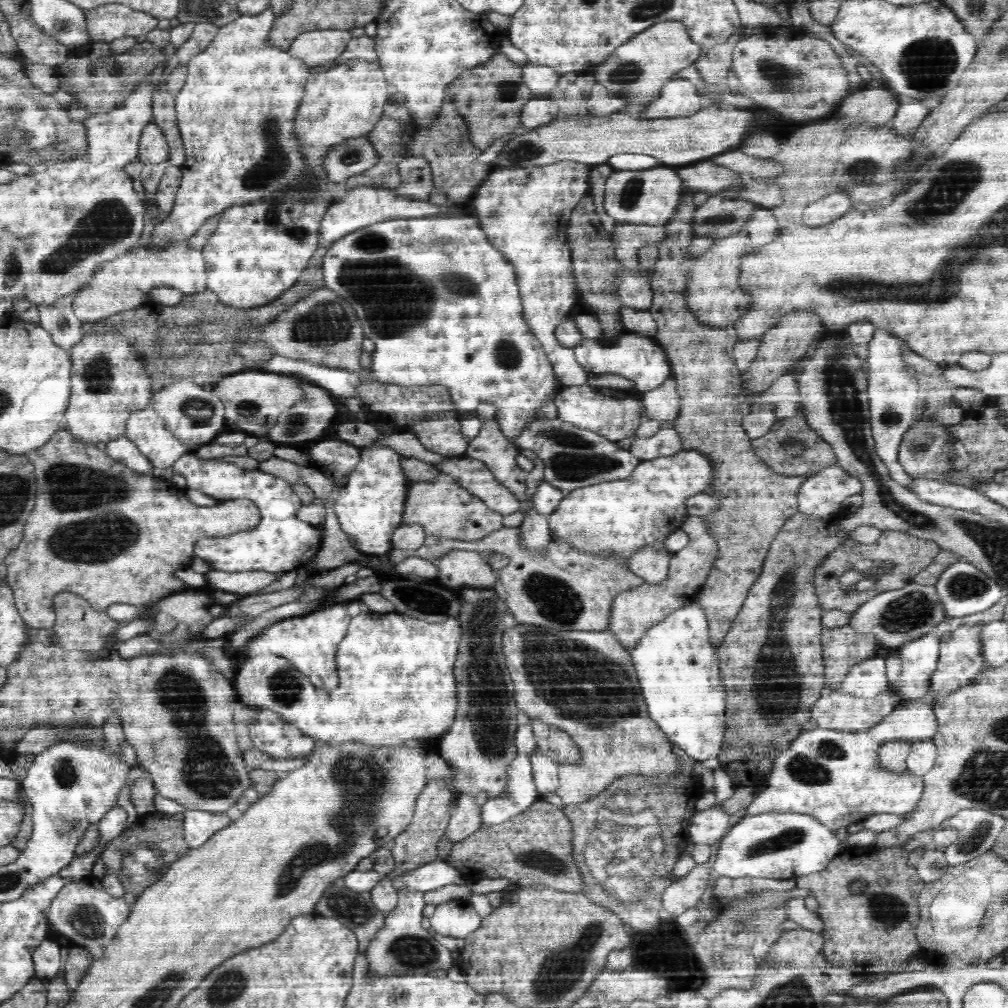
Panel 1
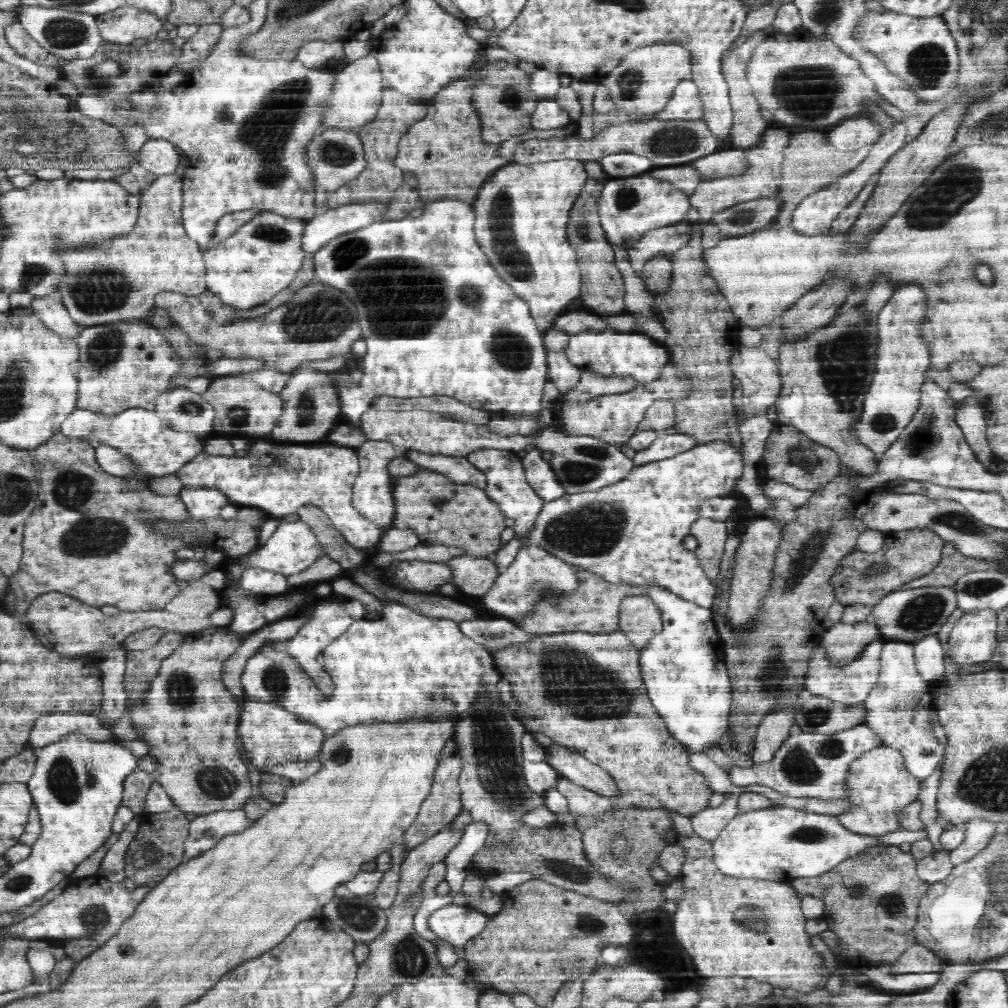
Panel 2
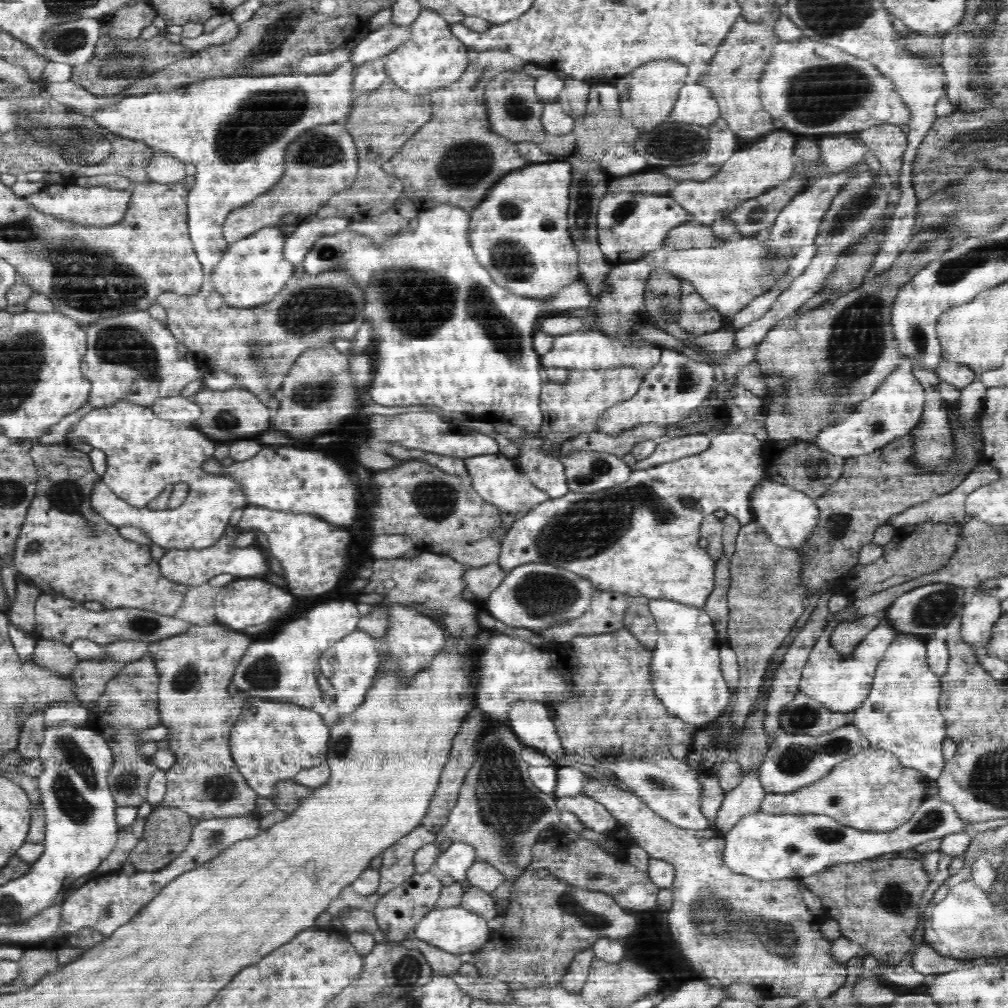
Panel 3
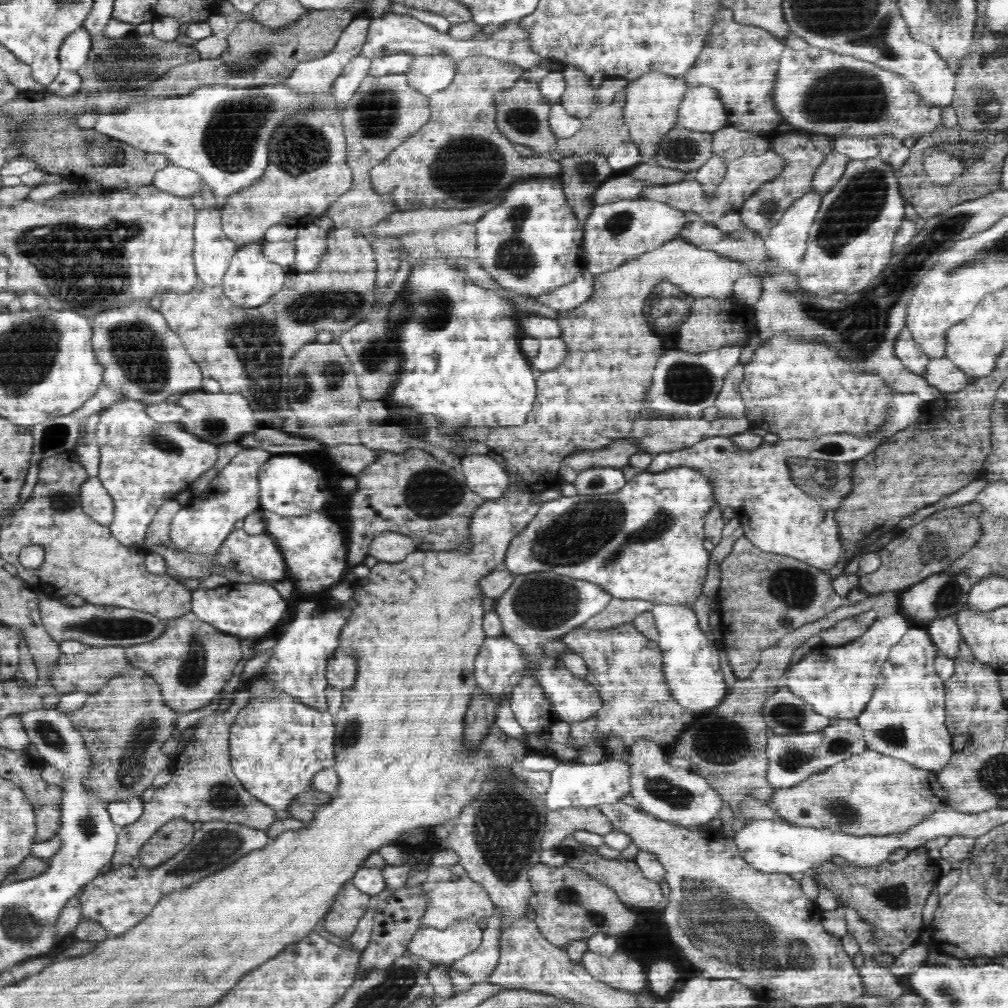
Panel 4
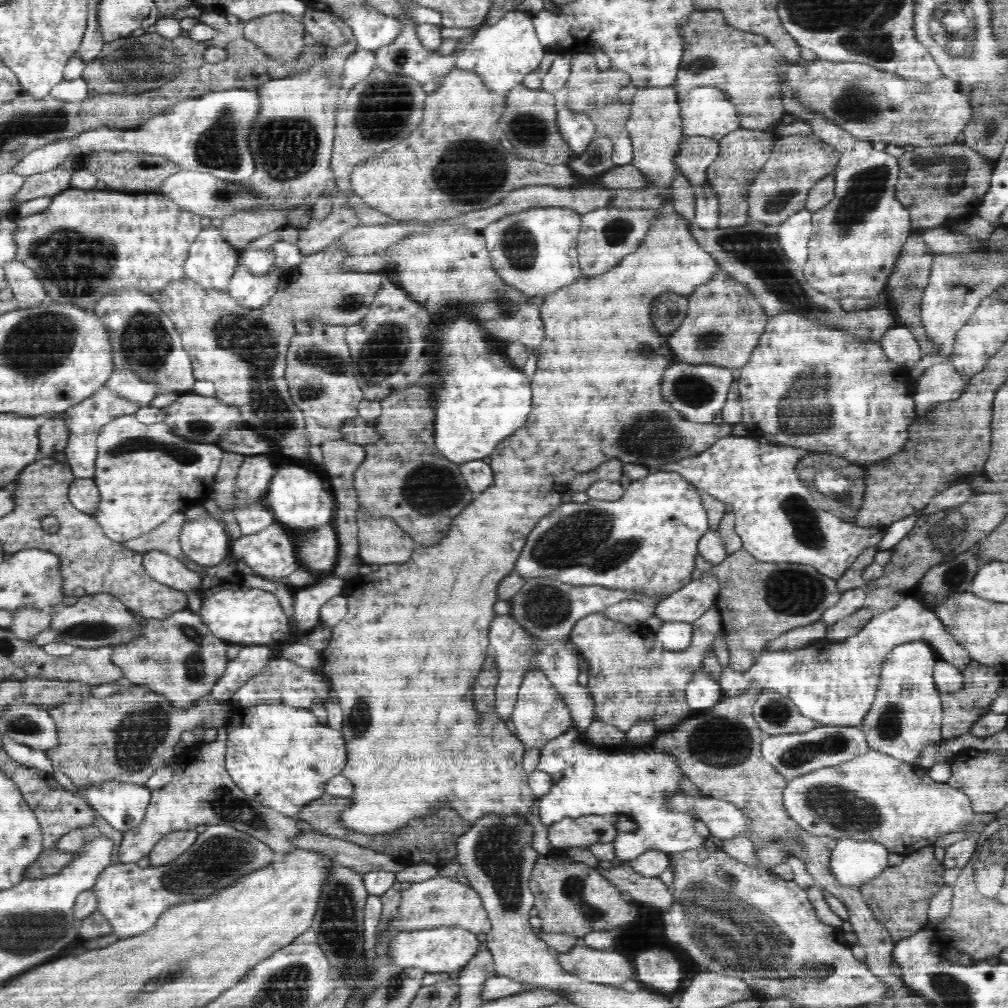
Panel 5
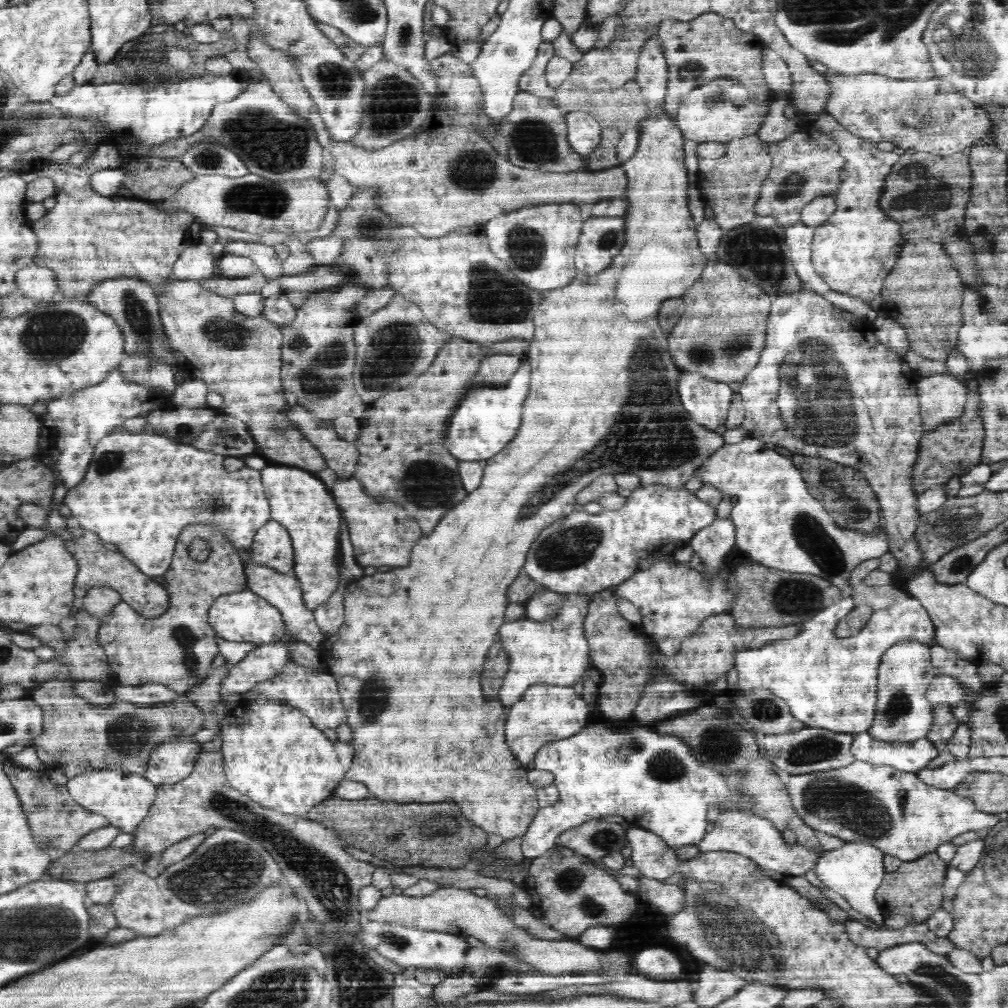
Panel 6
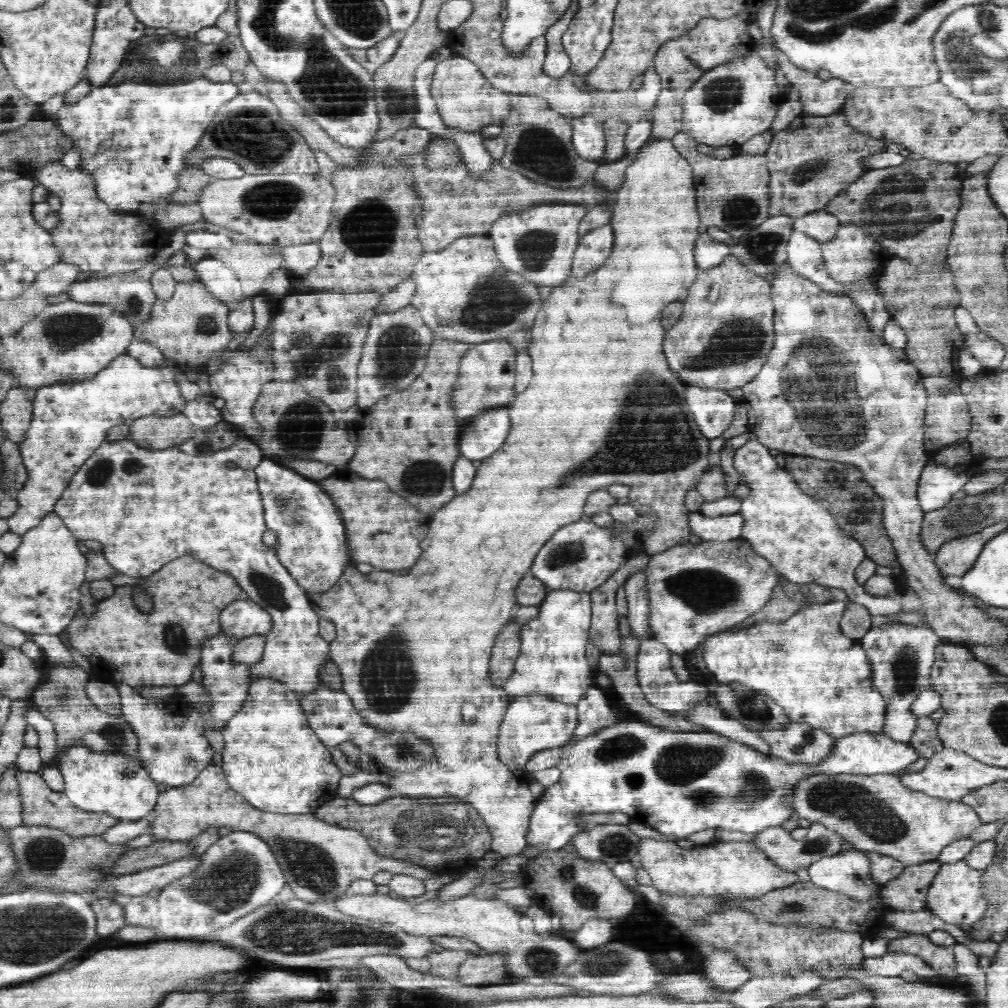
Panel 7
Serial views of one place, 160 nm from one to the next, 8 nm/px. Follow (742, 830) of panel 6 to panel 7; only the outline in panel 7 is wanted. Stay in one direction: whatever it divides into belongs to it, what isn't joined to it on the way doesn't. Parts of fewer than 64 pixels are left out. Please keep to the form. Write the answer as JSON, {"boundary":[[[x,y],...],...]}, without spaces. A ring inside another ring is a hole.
{"boundary":[[[811,823],[807,835],[802,840],[794,839],[791,833],[784,831],[780,826],[776,826],[776,828],[762,830],[752,846],[760,848],[760,851],[764,851],[764,854],[768,855],[768,859],[772,859],[772,862],[776,863],[778,867],[796,870],[798,866],[800,868],[808,868],[821,858],[841,852],[844,842],[842,835],[828,830],[828,827],[822,825],[822,823]]]}

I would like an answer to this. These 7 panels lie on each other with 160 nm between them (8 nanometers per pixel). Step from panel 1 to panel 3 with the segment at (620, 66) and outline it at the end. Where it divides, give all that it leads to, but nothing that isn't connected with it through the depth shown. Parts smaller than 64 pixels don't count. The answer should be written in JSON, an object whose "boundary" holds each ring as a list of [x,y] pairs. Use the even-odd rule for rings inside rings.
{"boundary":[[[650,60],[638,66],[638,70],[618,80],[616,88],[620,92],[620,108],[624,119],[630,120],[640,132],[650,131],[669,120],[679,90],[689,81],[688,69],[678,60]]]}

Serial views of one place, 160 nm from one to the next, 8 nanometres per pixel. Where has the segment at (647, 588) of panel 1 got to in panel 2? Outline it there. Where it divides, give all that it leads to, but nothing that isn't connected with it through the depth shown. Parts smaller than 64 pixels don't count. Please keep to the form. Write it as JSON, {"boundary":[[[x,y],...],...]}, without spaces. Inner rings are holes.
{"boundary":[[[699,517],[692,522],[689,534],[698,541],[693,551],[698,567],[709,581],[714,582],[721,572],[724,544],[728,540],[726,522]],[[648,594],[625,596],[619,608],[618,630],[636,648],[642,648],[648,638],[663,628],[663,612]]]}

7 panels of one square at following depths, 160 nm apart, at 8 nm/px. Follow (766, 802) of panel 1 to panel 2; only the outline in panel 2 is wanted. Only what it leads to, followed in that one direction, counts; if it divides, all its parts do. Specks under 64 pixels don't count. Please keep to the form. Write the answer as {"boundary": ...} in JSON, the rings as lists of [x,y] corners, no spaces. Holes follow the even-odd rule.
{"boundary":[[[867,722],[836,734],[820,734],[816,731],[801,731],[790,735],[778,749],[774,758],[762,768],[732,766],[726,770],[734,786],[761,784],[776,790],[788,798],[818,798],[818,800],[851,800],[853,790],[849,786],[852,763],[865,752],[882,746],[882,737]]]}

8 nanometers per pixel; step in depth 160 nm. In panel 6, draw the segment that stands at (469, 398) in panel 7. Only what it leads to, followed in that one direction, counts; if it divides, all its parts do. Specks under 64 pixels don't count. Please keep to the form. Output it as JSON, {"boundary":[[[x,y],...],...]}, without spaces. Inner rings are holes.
{"boundary":[[[492,353],[483,358],[480,372],[474,376],[474,384],[506,384],[520,366],[518,356]]]}

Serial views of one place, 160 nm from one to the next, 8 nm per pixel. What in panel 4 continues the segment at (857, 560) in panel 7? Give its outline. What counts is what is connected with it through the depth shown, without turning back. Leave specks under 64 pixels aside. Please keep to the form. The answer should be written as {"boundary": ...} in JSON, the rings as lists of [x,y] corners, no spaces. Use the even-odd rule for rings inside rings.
{"boundary":[[[896,392],[885,405],[884,424],[874,432],[866,433],[865,436],[854,436],[848,432],[840,432],[833,433],[832,436],[813,437],[810,440],[780,439],[778,443],[774,444],[762,443],[754,451],[738,451],[736,450],[736,443],[732,443],[732,439],[718,435],[704,438],[690,448],[676,449],[674,452],[658,452],[654,455],[654,460],[647,470],[660,472],[681,465],[699,469],[703,476],[710,477],[711,484],[715,486],[715,498],[719,502],[719,507],[721,509],[734,509],[742,525],[743,536],[751,540],[756,548],[760,548],[760,551],[766,553],[796,558],[824,572],[836,573],[835,567],[840,563],[841,553],[844,552],[844,547],[840,544],[841,533],[836,516],[834,516],[833,511],[824,511],[814,498],[807,496],[796,483],[792,482],[792,475],[788,470],[788,458],[794,456],[812,459],[825,457],[826,460],[834,463],[850,463],[863,459],[864,456],[874,451],[884,438],[888,438],[918,421],[923,403],[924,401],[914,392]]]}

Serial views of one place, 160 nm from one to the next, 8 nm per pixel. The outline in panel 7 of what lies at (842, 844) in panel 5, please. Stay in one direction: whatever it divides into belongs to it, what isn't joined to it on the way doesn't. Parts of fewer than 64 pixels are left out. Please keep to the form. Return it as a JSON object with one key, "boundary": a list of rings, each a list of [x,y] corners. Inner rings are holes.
{"boundary":[[[854,849],[821,858],[807,869],[816,886],[865,901],[881,888],[870,878],[869,868],[869,856]]]}

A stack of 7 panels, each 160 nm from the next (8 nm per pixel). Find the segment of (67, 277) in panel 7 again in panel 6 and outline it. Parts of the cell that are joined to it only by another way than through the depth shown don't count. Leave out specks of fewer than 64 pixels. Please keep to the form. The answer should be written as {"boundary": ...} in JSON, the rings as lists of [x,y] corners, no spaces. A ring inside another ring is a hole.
{"boundary":[[[34,263],[16,272],[16,284],[18,292],[43,304],[52,301],[52,296],[59,291],[52,270]]]}

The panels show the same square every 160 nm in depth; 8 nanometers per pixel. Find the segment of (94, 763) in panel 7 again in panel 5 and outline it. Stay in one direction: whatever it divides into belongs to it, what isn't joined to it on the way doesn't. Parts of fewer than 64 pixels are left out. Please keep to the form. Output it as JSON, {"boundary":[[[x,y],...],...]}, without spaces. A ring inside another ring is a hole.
{"boundary":[[[94,783],[79,787],[79,794],[112,828],[121,833],[136,828],[146,814],[151,790],[132,783]]]}

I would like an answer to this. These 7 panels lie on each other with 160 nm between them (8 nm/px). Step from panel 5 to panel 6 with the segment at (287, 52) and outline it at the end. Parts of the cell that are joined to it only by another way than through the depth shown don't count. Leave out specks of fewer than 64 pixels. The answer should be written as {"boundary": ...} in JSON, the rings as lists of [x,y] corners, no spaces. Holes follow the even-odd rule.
{"boundary":[[[255,31],[250,33],[247,52],[249,57],[262,69],[264,80],[272,85],[274,91],[280,92],[280,96],[284,96],[282,99],[286,100],[299,116],[310,120],[320,145],[332,155],[333,170],[355,187],[372,190],[376,198],[376,206],[380,207],[380,211],[390,215],[397,224],[415,228],[417,234],[424,238],[436,238],[444,235],[444,232],[480,230],[492,218],[524,208],[524,206],[532,206],[532,204],[597,203],[603,199],[623,197],[627,190],[628,179],[622,166],[603,171],[584,170],[556,174],[556,172],[542,172],[539,169],[520,168],[512,164],[504,158],[504,155],[490,148],[490,144],[474,132],[476,128],[492,126],[488,116],[480,112],[460,112],[456,114],[454,122],[442,112],[438,112],[438,120],[444,124],[444,126],[438,126],[438,140],[436,140],[434,128],[430,127],[430,130],[422,130],[422,142],[414,134],[380,150],[364,150],[364,148],[353,146],[351,142],[336,143],[332,135],[328,133],[323,118],[316,116],[319,114],[316,103],[300,81],[300,72],[295,65],[295,60],[284,53],[284,50],[272,49],[272,46],[264,42],[260,34]]]}

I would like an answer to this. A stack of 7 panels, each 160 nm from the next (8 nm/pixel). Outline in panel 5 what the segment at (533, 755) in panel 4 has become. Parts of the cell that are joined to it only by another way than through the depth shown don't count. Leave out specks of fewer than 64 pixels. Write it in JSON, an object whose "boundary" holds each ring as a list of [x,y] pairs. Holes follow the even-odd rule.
{"boundary":[[[576,728],[557,735],[542,748],[537,769],[550,773],[560,772],[560,779],[543,797],[538,799],[540,820],[544,826],[552,826],[562,818],[578,818],[590,814],[624,814],[637,824],[633,832],[619,832],[613,842],[590,844],[588,850],[599,860],[612,862],[614,858],[631,861],[650,849],[666,852],[684,852],[700,848],[706,839],[696,833],[696,819],[686,811],[668,809],[666,800],[680,792],[683,771],[672,755],[664,755],[652,744],[624,745],[606,748],[591,745],[582,740]]]}

